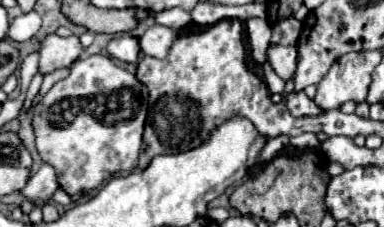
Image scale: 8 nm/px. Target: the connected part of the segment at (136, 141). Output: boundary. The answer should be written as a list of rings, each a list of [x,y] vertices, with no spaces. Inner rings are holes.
[[[105,55],[77,59],[69,75],[51,87],[51,105],[45,99],[35,105],[31,119],[37,151],[57,171],[59,185],[69,195],[87,193],[113,175],[137,167],[147,119],[147,87],[133,73],[121,69]]]

